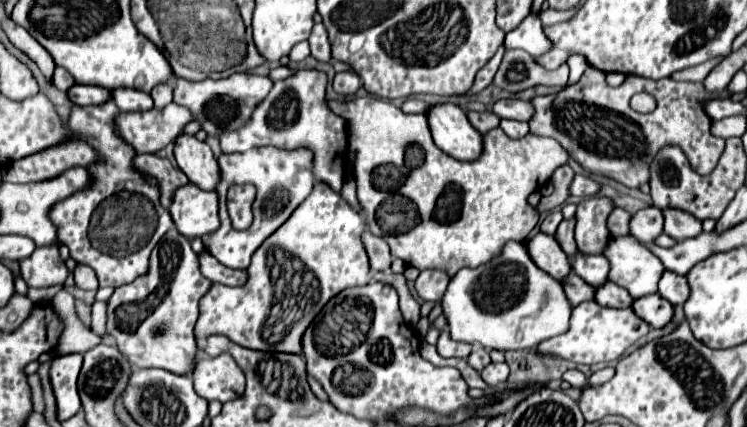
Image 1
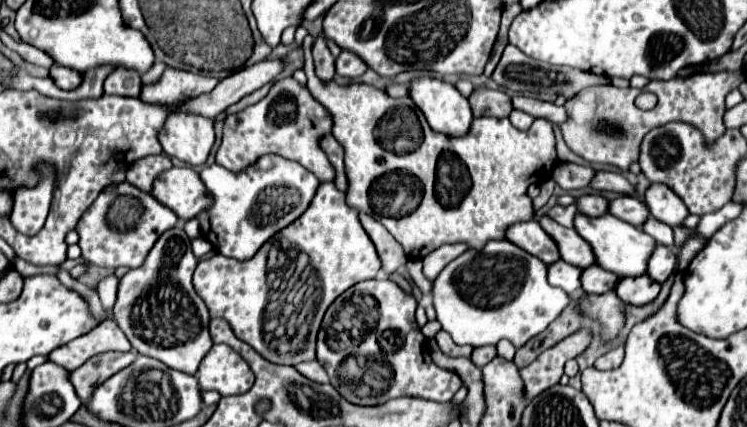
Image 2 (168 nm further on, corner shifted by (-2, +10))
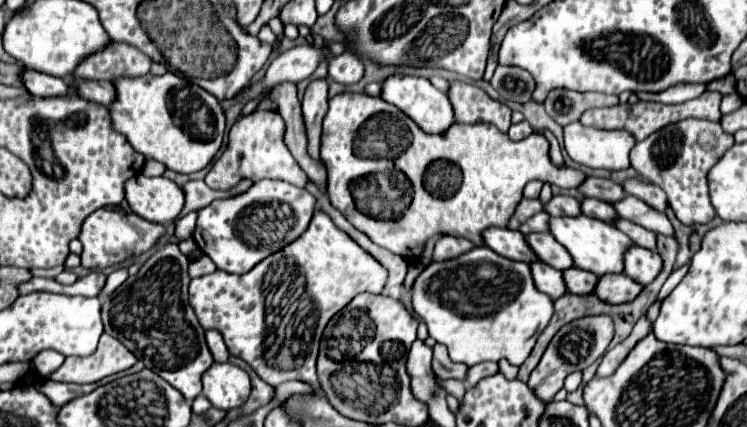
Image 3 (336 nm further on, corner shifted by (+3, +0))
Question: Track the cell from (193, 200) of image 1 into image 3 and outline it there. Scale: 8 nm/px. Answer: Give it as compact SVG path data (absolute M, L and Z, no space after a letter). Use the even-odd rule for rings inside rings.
M135 175L125 181L125 201L131 211L153 223L171 223L183 209L183 191L167 177Z

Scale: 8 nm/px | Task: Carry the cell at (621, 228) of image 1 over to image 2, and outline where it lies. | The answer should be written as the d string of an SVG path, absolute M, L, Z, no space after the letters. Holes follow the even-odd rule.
M584 195L576 201L580 213L588 215L588 217L602 217L604 213L608 213L608 199L602 195Z

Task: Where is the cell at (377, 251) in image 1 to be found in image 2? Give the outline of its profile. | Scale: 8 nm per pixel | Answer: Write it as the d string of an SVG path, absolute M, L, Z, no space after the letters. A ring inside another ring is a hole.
M360 213L360 223L378 251L384 273L394 273L400 265L404 265L408 261L404 249L400 249L400 243L378 221L374 221L366 213Z

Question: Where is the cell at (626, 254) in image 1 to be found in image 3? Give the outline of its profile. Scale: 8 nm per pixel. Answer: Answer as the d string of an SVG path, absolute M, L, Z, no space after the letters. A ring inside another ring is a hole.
M585 215L551 217L549 233L567 249L575 267L591 271L597 277L607 273L623 273L623 255L631 247L631 239L625 233L621 233L617 227Z

